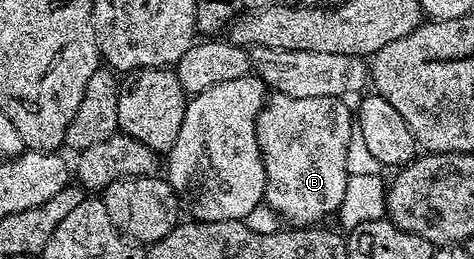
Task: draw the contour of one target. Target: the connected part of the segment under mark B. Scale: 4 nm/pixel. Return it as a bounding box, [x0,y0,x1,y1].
[256,92,354,227]

